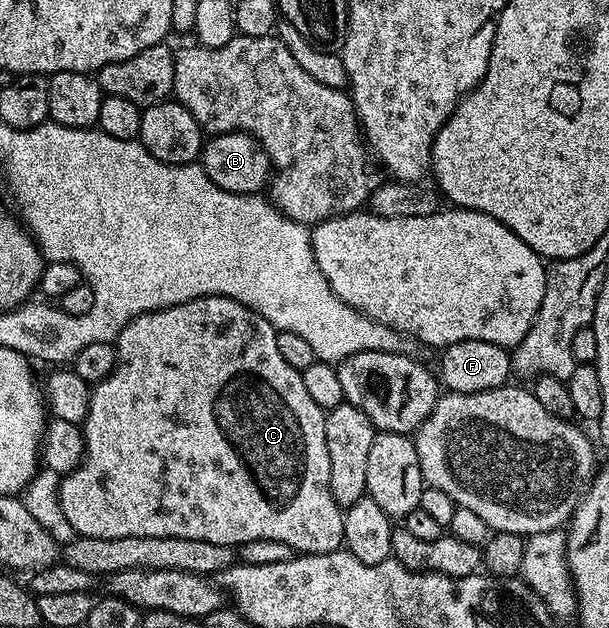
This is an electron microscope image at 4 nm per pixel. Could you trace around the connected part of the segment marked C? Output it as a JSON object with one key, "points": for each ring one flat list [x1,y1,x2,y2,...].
{"points":[[204,296,179,306,136,316,117,335,117,367,106,380,92,385,89,409,83,425,85,456,78,468,60,477,57,492,63,515,77,536,91,538,127,538,154,536,155,538,199,538,199,542,215,542,240,546,253,539,270,539,291,546,294,553,310,556,338,551,345,535,343,510,331,494,331,454,327,454,325,433,326,409,315,406,310,392,303,386,301,372,290,366,279,354,275,343,277,329,255,310,222,296]]}

